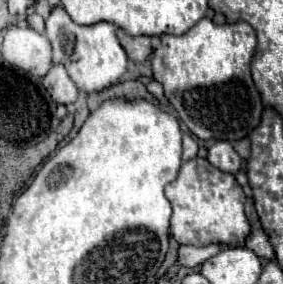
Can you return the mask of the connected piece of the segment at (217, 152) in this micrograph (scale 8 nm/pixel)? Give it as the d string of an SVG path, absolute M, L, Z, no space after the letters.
M215 141L209 147L209 155L207 159L221 171L227 173L237 173L241 169L241 157L235 153L235 149L231 147L229 141Z

